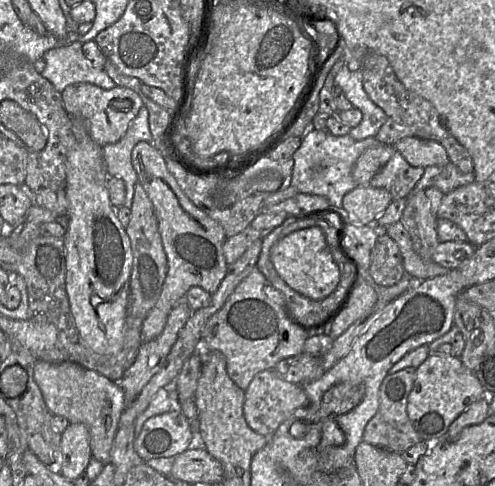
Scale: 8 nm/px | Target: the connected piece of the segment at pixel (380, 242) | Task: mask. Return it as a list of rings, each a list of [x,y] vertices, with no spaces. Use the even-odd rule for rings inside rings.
[[[379,231],[367,272],[380,286],[393,286],[405,275],[399,247],[385,232]]]

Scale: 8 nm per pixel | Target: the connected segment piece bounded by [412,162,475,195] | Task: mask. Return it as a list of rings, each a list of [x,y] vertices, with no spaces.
[[[451,162],[444,166],[429,166],[417,182],[412,193],[436,187],[444,195],[458,187],[465,186],[475,181],[473,172],[463,173]]]

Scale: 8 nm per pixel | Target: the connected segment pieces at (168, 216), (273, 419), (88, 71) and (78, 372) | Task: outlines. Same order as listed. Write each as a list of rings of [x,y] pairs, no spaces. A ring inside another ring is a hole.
[[[138,142],[132,150],[131,161],[138,182],[152,202],[167,258],[167,273],[161,294],[142,323],[143,343],[154,340],[162,333],[170,310],[184,299],[191,287],[199,286],[210,294],[217,291],[228,269],[223,253],[227,237],[220,223],[196,207],[182,192],[168,171],[163,156],[151,143]]]
[[[274,369],[258,372],[244,391],[243,414],[247,425],[255,432],[271,437],[279,425],[297,408],[307,407],[309,401],[303,387],[284,380]]]
[[[68,35],[68,43],[46,51],[46,66],[41,75],[60,93],[75,83],[90,83],[102,89],[117,86],[104,69],[94,68],[85,58],[79,38]]]
[[[38,360],[34,366],[34,378],[48,410],[53,415],[63,416],[70,423],[83,423],[88,427],[91,458],[104,465],[111,463],[110,451],[125,407],[125,395],[119,382],[68,361],[54,363]]]

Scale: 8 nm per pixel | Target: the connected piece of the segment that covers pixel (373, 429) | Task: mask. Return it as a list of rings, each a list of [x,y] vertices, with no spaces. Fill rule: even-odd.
[[[407,367],[395,373],[388,373],[379,388],[379,407],[366,424],[363,441],[388,451],[403,453],[422,442],[407,414],[409,394],[413,388],[416,368]]]

